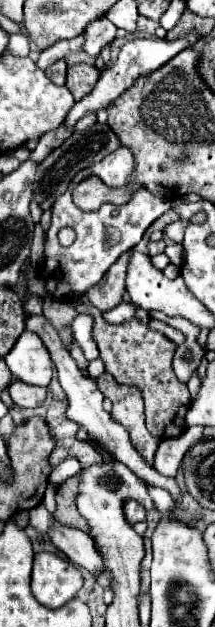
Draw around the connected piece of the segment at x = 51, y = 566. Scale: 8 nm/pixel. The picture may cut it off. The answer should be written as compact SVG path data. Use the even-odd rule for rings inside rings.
M37 553L33 561L31 589L35 599L49 609L71 601L83 587L81 571L55 553Z

